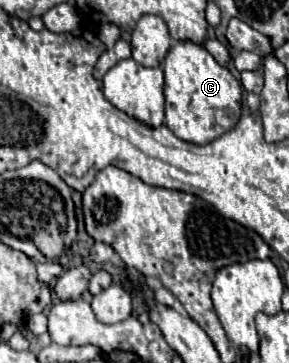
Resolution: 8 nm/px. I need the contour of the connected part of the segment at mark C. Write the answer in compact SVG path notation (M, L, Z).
M178 40L166 54L164 78L166 126L180 140L192 144L208 144L238 122L242 88L230 70L220 66L202 44Z

